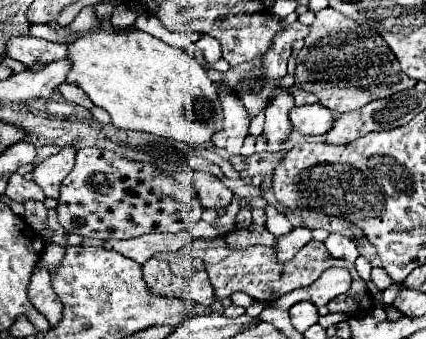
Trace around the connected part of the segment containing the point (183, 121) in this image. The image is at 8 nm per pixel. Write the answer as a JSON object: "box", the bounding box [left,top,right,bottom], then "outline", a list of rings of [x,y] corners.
{"box":[67,26,223,144],"outline":[[[135,26],[79,36],[67,44],[67,60],[71,60],[67,82],[79,86],[95,106],[107,110],[117,128],[201,144],[223,126],[215,82],[209,80],[201,64],[185,50],[167,46]]]}

